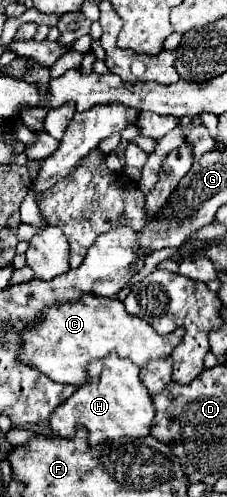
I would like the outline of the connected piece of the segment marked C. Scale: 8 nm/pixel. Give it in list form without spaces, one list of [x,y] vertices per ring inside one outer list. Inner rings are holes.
[[[84,294],[84,298],[80,298],[78,302],[46,308],[42,318],[28,326],[20,362],[38,368],[54,382],[82,386],[84,382],[88,382],[86,366],[92,360],[100,360],[106,358],[110,352],[118,352],[140,366],[150,360],[168,358],[182,338],[184,328],[174,330],[170,338],[168,334],[156,334],[156,330],[152,330],[148,322],[136,318],[134,314],[128,314],[120,300]]]

